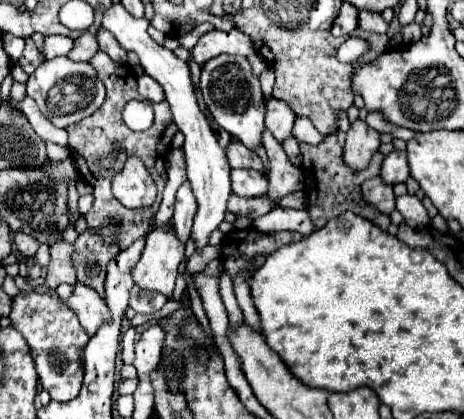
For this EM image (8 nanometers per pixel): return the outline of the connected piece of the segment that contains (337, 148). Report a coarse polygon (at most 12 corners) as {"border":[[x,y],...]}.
{"border":[[346,133],[300,143],[314,227],[346,211],[388,229],[390,217],[362,203],[360,185],[380,173],[376,151],[362,171],[346,167]]}

